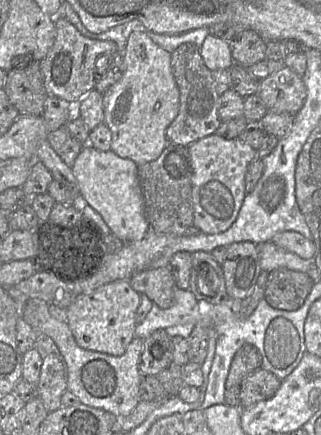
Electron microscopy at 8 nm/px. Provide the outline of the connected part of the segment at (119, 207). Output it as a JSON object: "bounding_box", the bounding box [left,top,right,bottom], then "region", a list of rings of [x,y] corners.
{"bounding_box":[71,144,149,242],"region":[[[85,144],[71,168],[78,181],[79,203],[88,204],[96,210],[111,233],[125,242],[140,240],[148,233],[149,224],[144,215],[138,166],[133,160],[122,158],[111,149],[100,151]]]}

